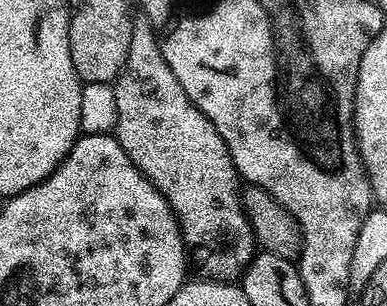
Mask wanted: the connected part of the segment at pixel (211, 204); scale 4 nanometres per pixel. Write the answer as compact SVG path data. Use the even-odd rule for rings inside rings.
M140 16L133 21L130 48L126 52L126 64L122 64L114 83L116 91L116 128L114 136L118 144L130 156L130 160L142 172L142 176L166 200L172 215L180 227L180 236L191 265L201 270L205 279L231 283L248 269L258 253L256 236L241 198L242 179L230 156L227 144L218 136L218 128L186 96L178 76L170 72L166 56L162 56L160 42L152 31L147 18Z

